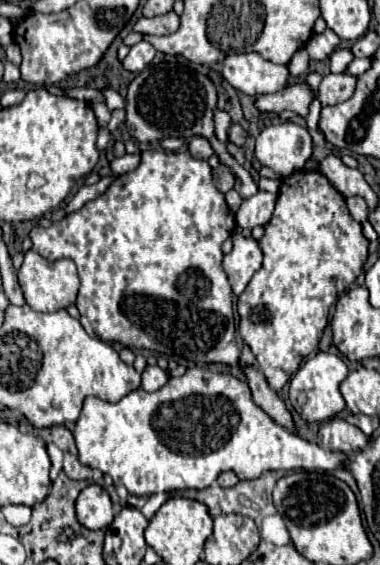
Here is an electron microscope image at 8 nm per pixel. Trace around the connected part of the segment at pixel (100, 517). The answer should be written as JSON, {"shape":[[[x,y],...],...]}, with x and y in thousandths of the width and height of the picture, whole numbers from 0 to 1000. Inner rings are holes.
{"shape":[[[234,858],[203,880],[203,919],[229,936],[282,936],[303,919],[303,901],[287,873],[266,858]]]}

